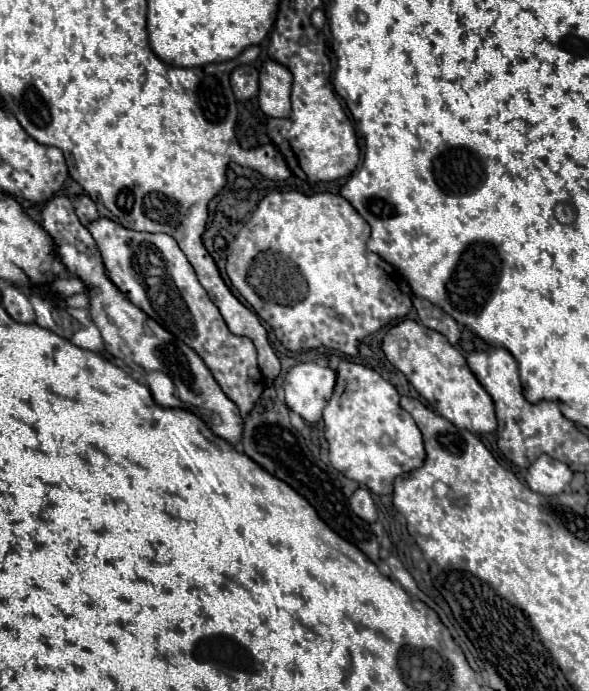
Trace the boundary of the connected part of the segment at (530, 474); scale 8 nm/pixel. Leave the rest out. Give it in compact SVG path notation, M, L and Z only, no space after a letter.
M541 454L529 468L525 474L525 482L531 490L545 494L545 496L553 496L553 494L561 494L565 488L565 476L567 476L567 484L571 480L571 470L555 460L549 458L545 454Z

